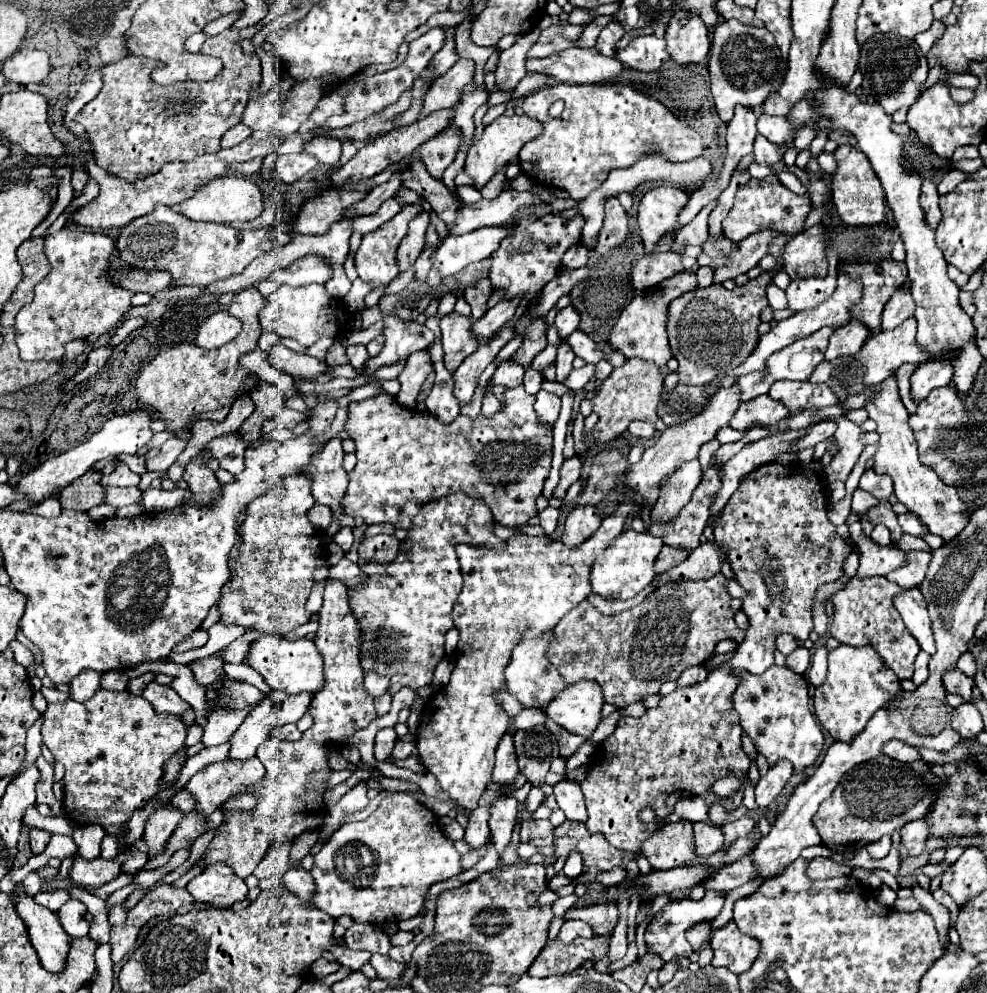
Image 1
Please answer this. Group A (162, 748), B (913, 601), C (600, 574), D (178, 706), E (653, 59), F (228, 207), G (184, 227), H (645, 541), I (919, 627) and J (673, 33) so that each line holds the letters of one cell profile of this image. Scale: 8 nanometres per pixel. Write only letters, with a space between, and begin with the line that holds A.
A
B I
C H
D
E
F
G
J

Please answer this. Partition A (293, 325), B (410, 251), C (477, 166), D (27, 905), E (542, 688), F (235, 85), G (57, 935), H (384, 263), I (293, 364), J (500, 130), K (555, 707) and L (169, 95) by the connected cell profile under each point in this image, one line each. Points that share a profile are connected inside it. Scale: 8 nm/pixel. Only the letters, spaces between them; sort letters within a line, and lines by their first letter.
A
B
C J
D G
E
F L
H
I
K

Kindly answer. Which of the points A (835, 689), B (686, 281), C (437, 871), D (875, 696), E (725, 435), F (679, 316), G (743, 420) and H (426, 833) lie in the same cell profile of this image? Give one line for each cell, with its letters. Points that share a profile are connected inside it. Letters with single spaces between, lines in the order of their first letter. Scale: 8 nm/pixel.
A D
B
C H
E
F
G

